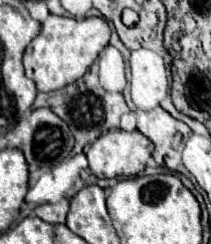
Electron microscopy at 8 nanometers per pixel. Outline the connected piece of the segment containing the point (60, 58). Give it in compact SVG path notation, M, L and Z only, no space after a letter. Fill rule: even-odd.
M49 16L37 38L33 38L25 50L23 64L29 80L37 84L39 92L51 92L77 82L87 68L95 62L99 52L109 44L111 30L105 18L85 18L75 20L67 16Z

